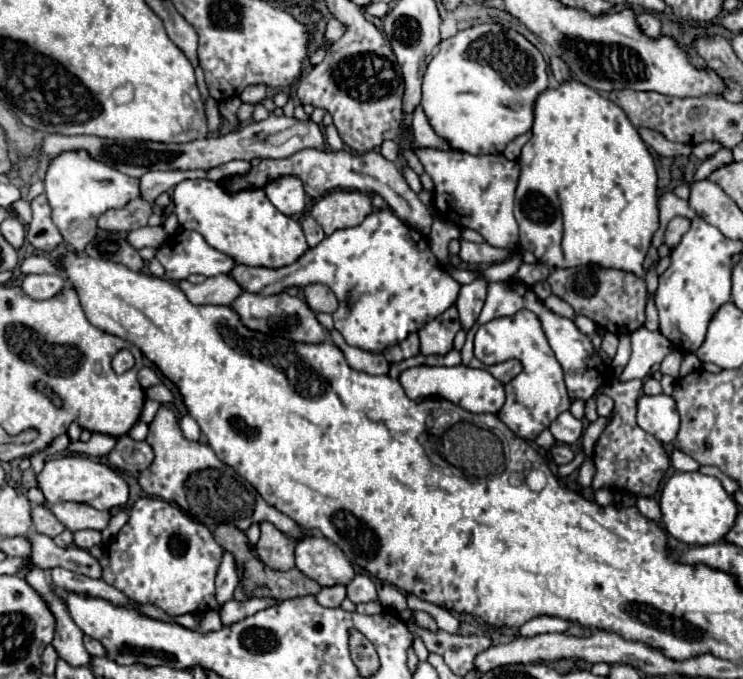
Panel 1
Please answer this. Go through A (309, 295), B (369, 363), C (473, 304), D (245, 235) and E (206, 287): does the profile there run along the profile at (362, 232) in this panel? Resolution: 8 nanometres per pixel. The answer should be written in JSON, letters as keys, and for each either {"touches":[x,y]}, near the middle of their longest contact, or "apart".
{"A":{"touches":[327,287]},"B":{"touches":[356,347]},"C":{"touches":[458,294]},"D":{"touches":[273,268]},"E":{"touches":[237,282]}}

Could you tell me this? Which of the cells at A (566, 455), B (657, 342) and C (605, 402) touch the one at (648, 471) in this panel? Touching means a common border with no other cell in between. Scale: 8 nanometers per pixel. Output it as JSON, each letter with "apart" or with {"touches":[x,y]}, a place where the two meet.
{"A":"apart","B":{"touches":[629,380]},"C":{"touches":[611,399]}}

